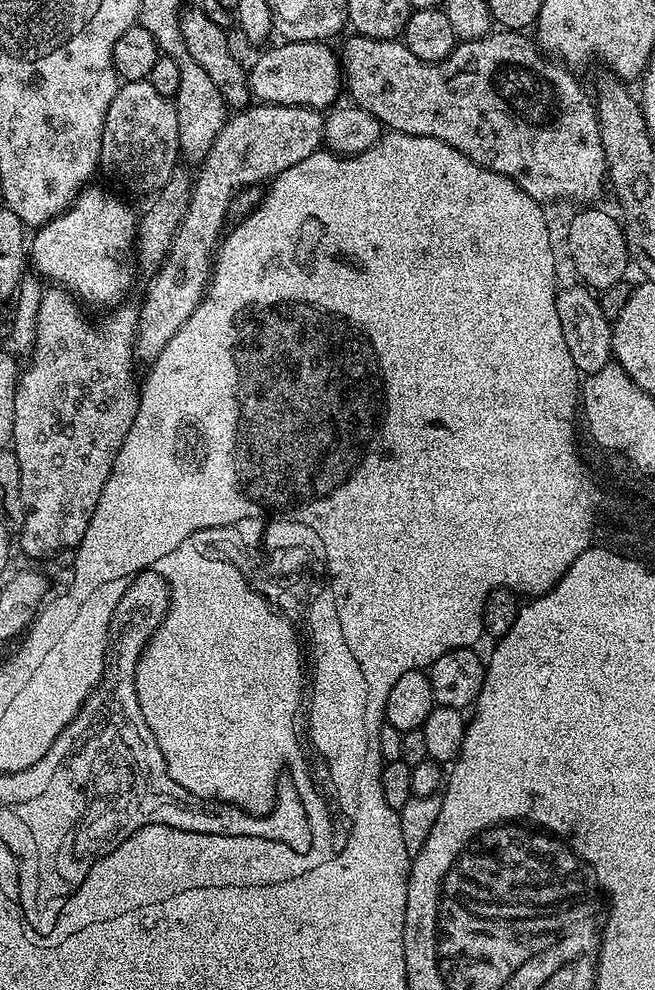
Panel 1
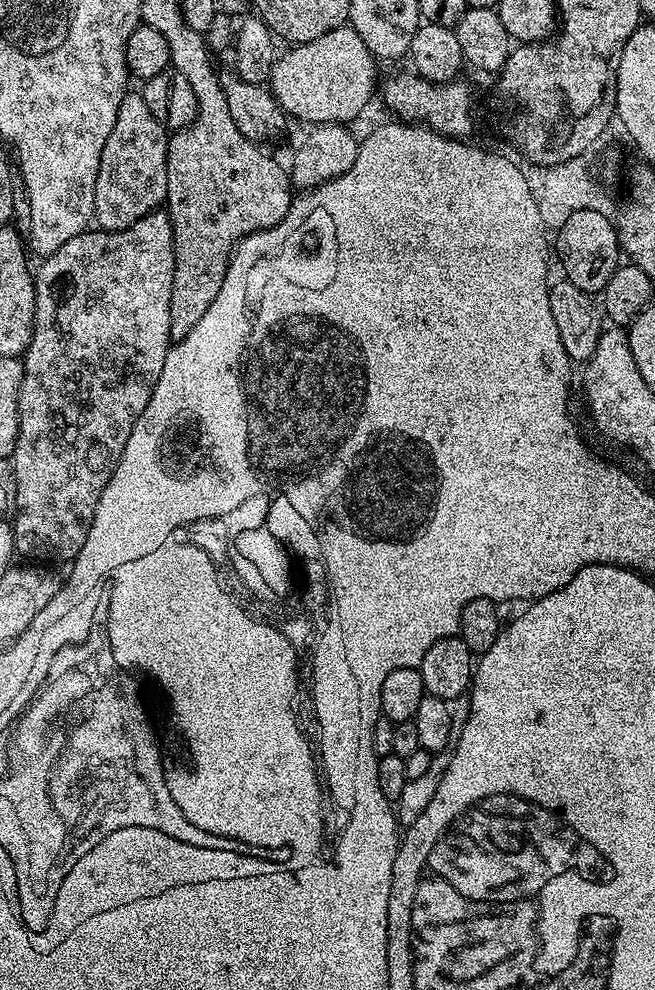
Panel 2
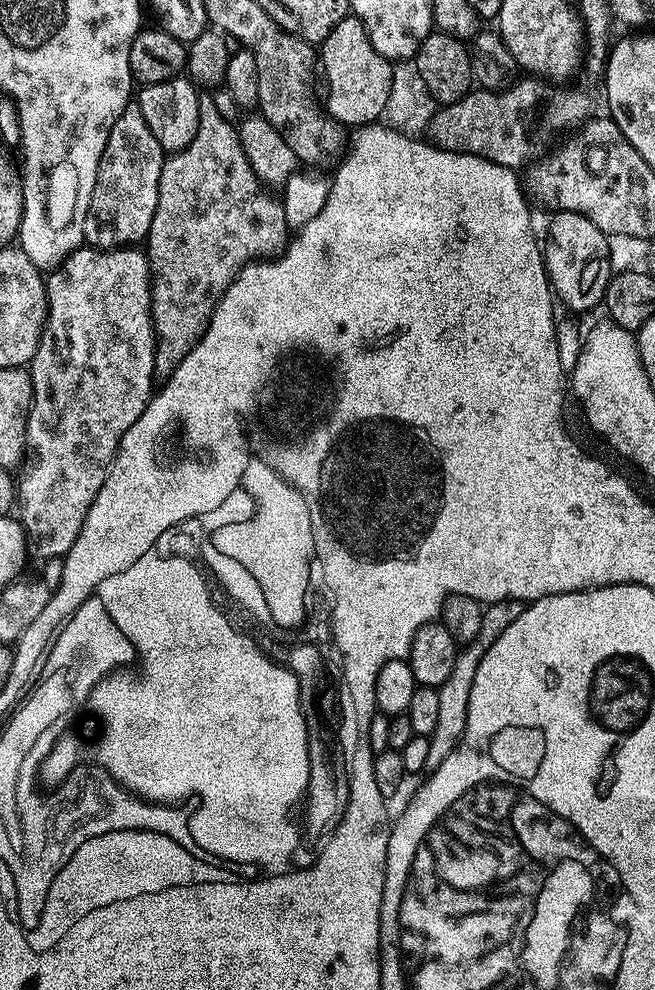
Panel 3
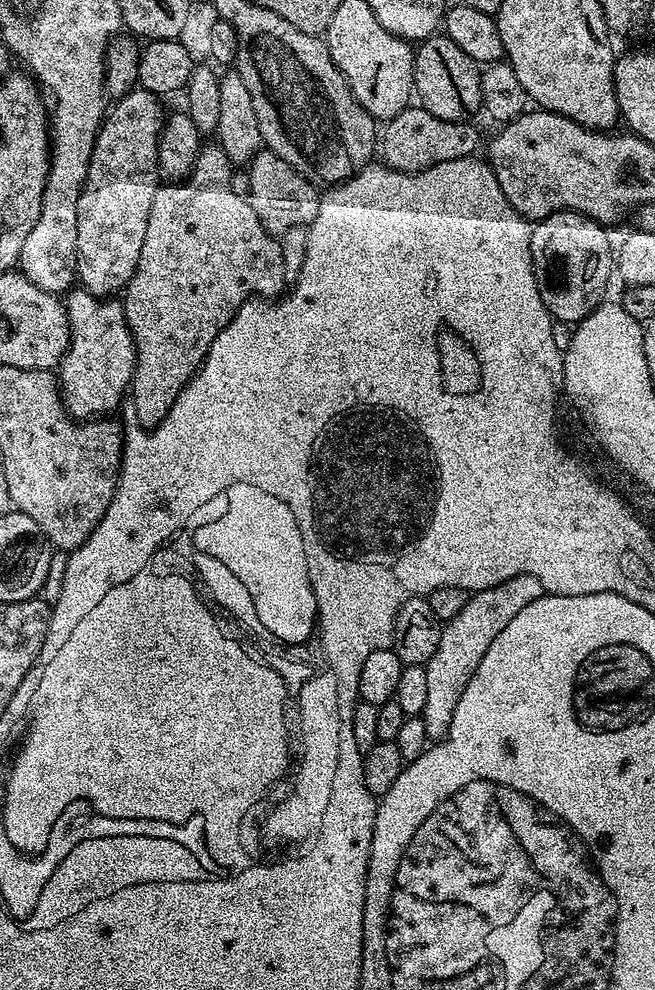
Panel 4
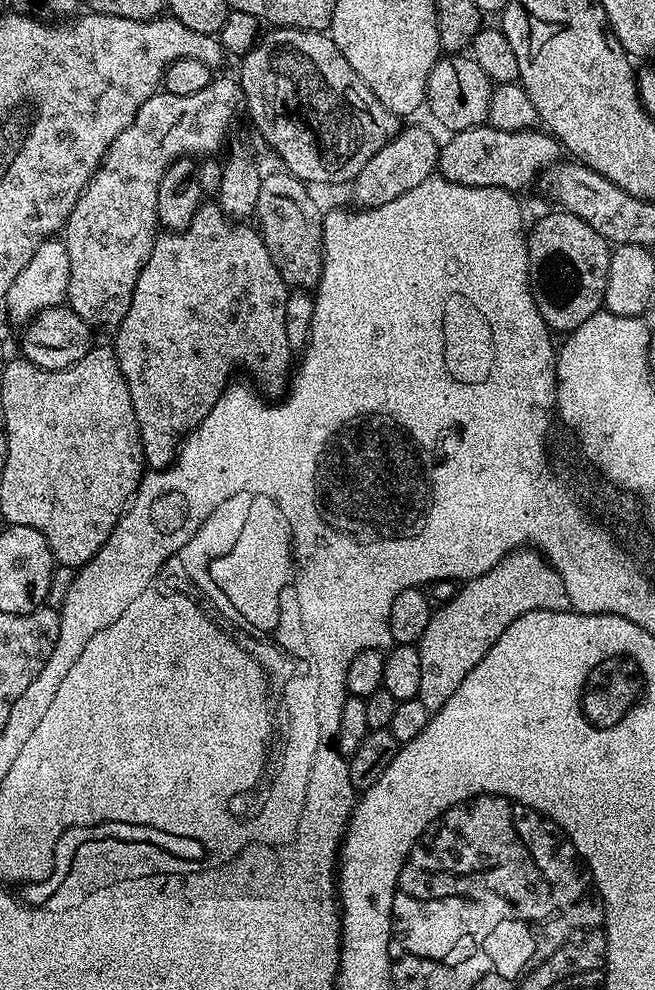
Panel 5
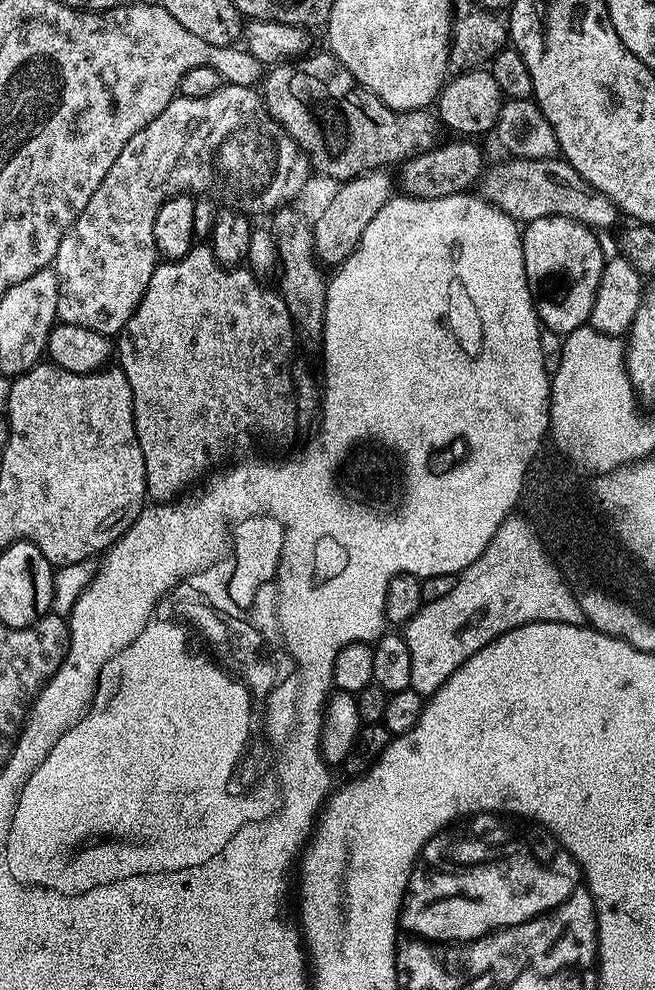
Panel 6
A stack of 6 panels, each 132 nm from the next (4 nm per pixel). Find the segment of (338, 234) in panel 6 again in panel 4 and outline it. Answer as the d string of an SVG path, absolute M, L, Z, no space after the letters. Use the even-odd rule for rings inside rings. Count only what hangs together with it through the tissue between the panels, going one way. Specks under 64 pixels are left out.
M409 106L402 109L394 119L387 121L382 132L382 152L384 148L383 163L389 168L399 172L421 172L430 166L438 166L438 162L454 162L466 160L473 155L472 152L480 144L480 132L472 125L472 122L446 122L442 118L434 118L425 108Z

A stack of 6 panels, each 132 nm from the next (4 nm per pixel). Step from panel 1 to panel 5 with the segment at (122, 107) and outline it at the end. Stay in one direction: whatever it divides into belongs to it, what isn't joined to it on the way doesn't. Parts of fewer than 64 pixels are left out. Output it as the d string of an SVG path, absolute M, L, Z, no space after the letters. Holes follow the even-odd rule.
M213 79L206 90L198 90L198 94L193 96L179 96L161 90L142 102L138 114L134 114L134 122L114 138L62 229L66 254L70 254L70 286L66 304L89 328L115 330L122 318L126 318L126 310L130 310L130 298L138 274L142 274L142 266L150 258L152 244L158 235L158 182L162 182L164 171L175 160L211 157L220 147L221 151L229 139L228 123L235 118L236 107L241 107L241 104L242 93L235 79Z

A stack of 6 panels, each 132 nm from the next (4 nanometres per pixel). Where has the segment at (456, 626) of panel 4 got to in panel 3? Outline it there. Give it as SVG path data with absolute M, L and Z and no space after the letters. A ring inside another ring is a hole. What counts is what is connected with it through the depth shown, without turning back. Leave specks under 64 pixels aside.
M499 600L497 604L490 604L484 608L481 629L468 644L463 645L457 651L454 668L450 670L450 676L446 682L442 682L436 689L438 694L438 718L434 722L434 730L428 737L430 742L430 755L426 757L426 769L437 768L440 763L449 756L458 746L462 734L466 730L466 714L470 706L470 686L474 686L474 674L478 674L478 662L482 662L482 654L490 650L494 638L522 614L525 605L519 600Z

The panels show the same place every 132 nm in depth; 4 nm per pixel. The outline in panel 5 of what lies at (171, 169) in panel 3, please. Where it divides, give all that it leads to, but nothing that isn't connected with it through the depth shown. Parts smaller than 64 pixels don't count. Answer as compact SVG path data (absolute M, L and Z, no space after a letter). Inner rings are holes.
M204 202L201 203L200 208L194 214L194 218L185 228L180 229L179 232L165 231L163 234L157 235L150 250L150 258L142 266L142 274L138 274L138 282L134 286L134 294L130 298L130 310L126 310L126 318L122 318L119 328L115 329L114 351L120 363L122 374L128 383L130 402L134 402L134 418L138 422L140 441L144 451L144 463L149 469L166 468L176 459L176 449L180 447L180 441L198 427L202 418L206 418L206 414L210 414L214 402L218 402L218 398L233 379L232 371L235 368L249 372L257 380L255 383L258 385L259 391L268 398L273 398L272 396L276 396L275 398L283 397L290 383L290 369L294 364L294 353L286 338L286 302L290 288L289 285L285 284L282 274L278 274L278 266L274 266L259 231L255 227L247 228L248 226L247 223L237 222L229 218L221 210L219 203L208 204L208 202Z

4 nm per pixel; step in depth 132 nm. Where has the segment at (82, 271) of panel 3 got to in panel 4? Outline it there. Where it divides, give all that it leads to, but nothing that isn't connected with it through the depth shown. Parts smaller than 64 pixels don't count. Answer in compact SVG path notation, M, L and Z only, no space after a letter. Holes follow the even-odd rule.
M76 286L67 293L66 307L70 342L64 359L58 365L58 383L60 395L64 398L64 407L76 422L107 417L123 400L125 403L132 386L132 375L136 369L136 344L132 340L132 331L128 329L123 303L116 298L95 296L85 288Z

